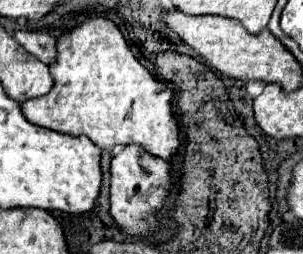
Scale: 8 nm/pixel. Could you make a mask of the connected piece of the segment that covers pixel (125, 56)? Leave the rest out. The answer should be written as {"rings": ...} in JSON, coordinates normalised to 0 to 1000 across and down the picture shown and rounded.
{"rings":[[[333,63],[287,71],[208,134],[188,165],[188,244],[168,252],[162,276],[182,315],[175,354],[69,417],[102,488],[234,535],[287,535],[340,591],[452,567],[512,622],[551,638],[578,622],[597,543],[571,441],[571,346],[512,315],[498,283],[459,252],[366,79]]]}

